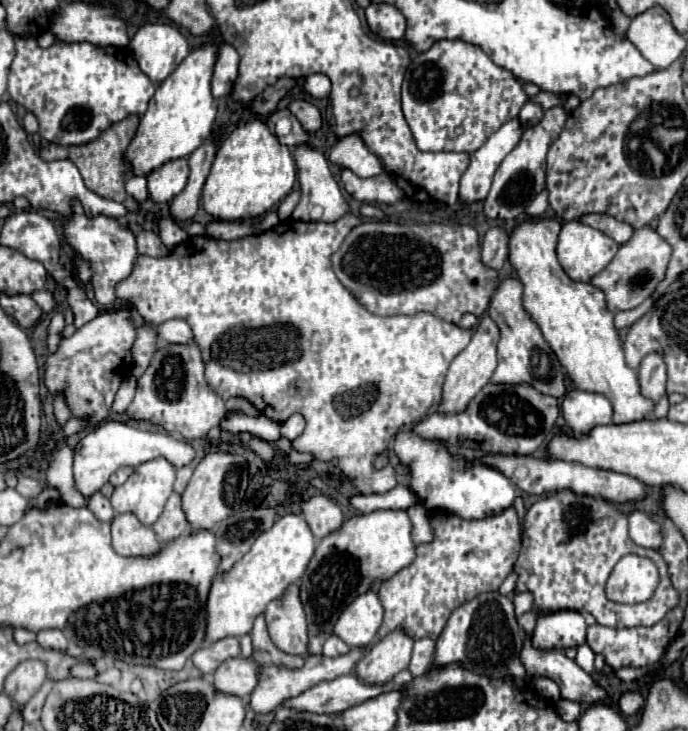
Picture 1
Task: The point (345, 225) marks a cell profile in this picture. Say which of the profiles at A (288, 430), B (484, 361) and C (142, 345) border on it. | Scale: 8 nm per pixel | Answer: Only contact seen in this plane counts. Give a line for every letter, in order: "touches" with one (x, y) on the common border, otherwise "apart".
A: touches (304, 419)
B: touches (448, 368)
C: touches (148, 323)

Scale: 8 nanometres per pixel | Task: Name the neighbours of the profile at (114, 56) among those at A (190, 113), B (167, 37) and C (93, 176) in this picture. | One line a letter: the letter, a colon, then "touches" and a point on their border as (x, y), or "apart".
A: touches (149, 101)
B: touches (139, 67)
C: touches (93, 139)

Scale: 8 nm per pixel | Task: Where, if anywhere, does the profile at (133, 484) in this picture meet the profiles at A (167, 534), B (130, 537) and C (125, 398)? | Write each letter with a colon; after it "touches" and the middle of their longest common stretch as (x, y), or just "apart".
A: touches (163, 509)
B: touches (136, 517)
C: apart

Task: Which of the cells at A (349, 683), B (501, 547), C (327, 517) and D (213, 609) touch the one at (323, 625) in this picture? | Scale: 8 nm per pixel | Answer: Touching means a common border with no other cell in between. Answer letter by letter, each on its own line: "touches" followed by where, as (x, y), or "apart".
A: apart
B: touches (401, 569)
C: touches (335, 531)
D: touches (308, 562)

